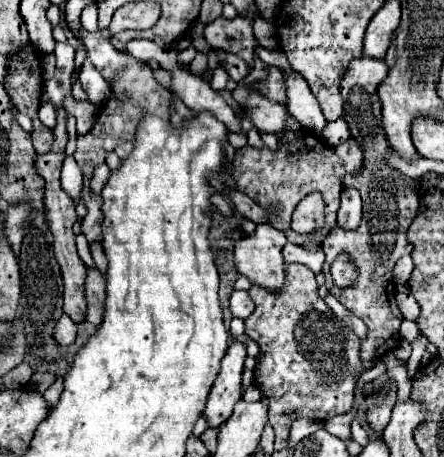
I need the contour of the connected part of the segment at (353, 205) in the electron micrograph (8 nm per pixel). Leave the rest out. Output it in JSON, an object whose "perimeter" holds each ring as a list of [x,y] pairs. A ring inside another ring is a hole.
{"perimeter":[[[353,187],[343,189],[341,193],[341,207],[339,207],[339,227],[341,229],[355,229],[361,221],[361,197],[359,191]]]}

